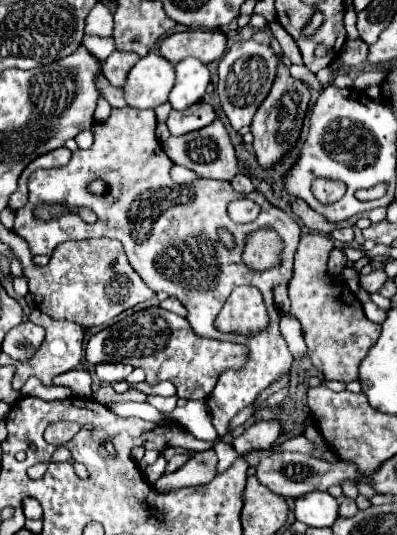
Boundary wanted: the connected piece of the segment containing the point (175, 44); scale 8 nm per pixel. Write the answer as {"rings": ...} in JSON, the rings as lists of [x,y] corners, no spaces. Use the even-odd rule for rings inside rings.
{"rings":[[[191,29],[167,37],[161,43],[159,53],[171,63],[179,63],[185,57],[195,57],[203,63],[211,63],[225,53],[225,47],[227,47],[225,33]]]}

